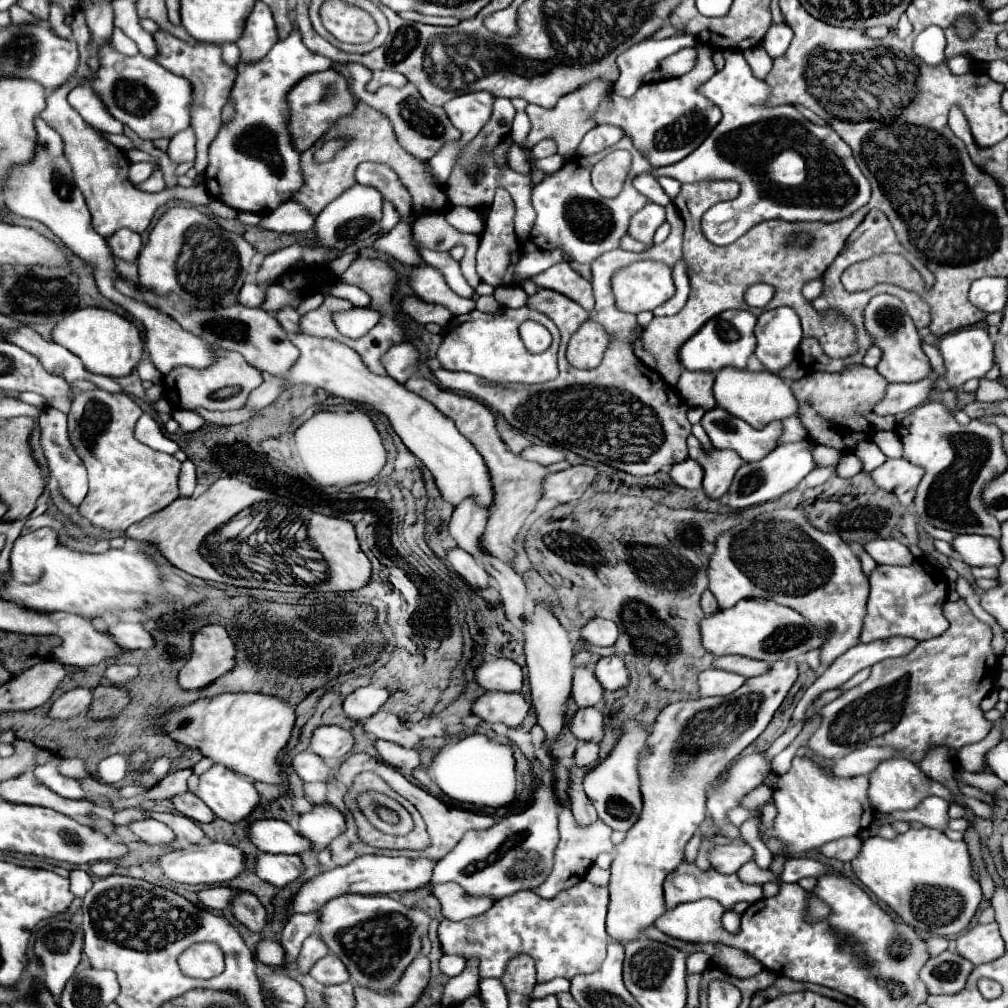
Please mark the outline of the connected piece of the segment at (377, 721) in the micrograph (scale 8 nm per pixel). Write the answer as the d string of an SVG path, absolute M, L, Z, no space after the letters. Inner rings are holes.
M380 709L376 715L368 717L364 721L364 729L368 735L376 737L376 739L384 739L384 741L394 741L398 745L404 747L416 747L418 737L412 733L406 733L402 729L402 721L398 719L398 715L388 713L384 709Z

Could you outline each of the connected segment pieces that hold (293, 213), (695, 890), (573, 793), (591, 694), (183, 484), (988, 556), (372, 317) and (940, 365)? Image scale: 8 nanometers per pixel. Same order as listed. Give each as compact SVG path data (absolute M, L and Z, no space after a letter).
M288 201L282 203L276 211L264 215L258 223L258 227L264 229L272 229L276 233L290 233L290 235L304 235L306 231L310 231L314 225L314 217L298 203Z
M684 859L684 863L680 863L680 867L676 867L676 871L672 871L666 877L664 897L666 897L666 907L676 907L676 905L686 903L686 901L698 901L698 899L704 899L704 897L712 897L712 899L720 901L726 907L726 911L730 911L734 903L738 903L738 901L756 903L764 897L764 893L762 893L760 885L744 883L744 881L740 881L740 877L736 873L724 875L724 873L718 873L716 869L712 869L712 867L708 871L702 871L702 869L696 867L696 863L688 863Z
M568 787L568 799L570 799L570 807L574 817L578 819L578 825L588 825L594 823L598 819L596 809L592 807L592 801L588 799L588 795L584 795L582 787Z
M576 667L574 669L574 679L572 679L572 699L576 701L578 707L584 705L596 705L602 701L604 689L600 687L598 679L594 673L586 667Z
M184 461L182 463L182 471L180 471L180 495L182 497L190 497L194 493L196 487L196 473L194 473L194 465L192 461Z
M958 535L952 541L952 547L962 557L962 561L970 567L984 567L984 565L998 567L1004 561L1000 545L994 537Z
M352 307L348 311L338 311L332 315L336 329L352 339L366 335L378 323L378 319L380 319L380 311L374 311L370 307Z
M922 343L922 349L924 349L924 353L928 355L928 359L930 359L932 369L936 371L936 375L938 375L938 377L944 377L944 359L942 359L940 351L938 351L934 345L926 345L926 343Z

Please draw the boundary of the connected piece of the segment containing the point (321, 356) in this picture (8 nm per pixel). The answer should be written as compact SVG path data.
M306 333L290 335L290 341L296 343L296 347L300 349L300 357L298 367L294 367L286 375L286 389L294 385L314 385L332 395L374 407L376 411L388 417L392 429L402 439L406 449L428 467L446 501L458 505L462 499L474 495L478 503L484 503L486 507L492 505L492 483L484 459L474 449L474 445L458 433L452 419L440 415L440 411L436 411L432 403L420 399L416 393L408 391L402 383L396 383L392 377L380 377L370 373L356 355L356 351L342 343L336 343L332 339L310 337Z

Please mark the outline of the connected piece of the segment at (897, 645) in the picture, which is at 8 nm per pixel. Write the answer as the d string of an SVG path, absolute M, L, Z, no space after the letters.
M890 637L890 639L884 639L884 641L872 641L872 643L858 643L858 645L854 645L854 647L848 649L844 655L840 655L830 667L826 667L826 671L814 681L814 685L810 685L810 687L806 689L806 693L802 695L802 699L798 701L798 705L796 705L796 709L794 709L792 725L794 725L796 721L804 719L804 711L806 711L806 707L808 707L808 705L812 703L812 699L818 697L820 693L824 693L824 691L828 691L828 689L834 689L834 687L840 687L840 685L846 683L850 677L854 677L858 671L862 671L864 667L872 667L874 663L884 661L884 659L888 659L888 657L906 655L910 649L916 647L916 643L918 643L918 641L908 639L908 637Z

